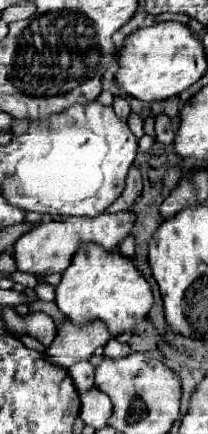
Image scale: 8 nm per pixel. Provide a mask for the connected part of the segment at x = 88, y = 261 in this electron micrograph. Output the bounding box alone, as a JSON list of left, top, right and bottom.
[56,242,154,336]

